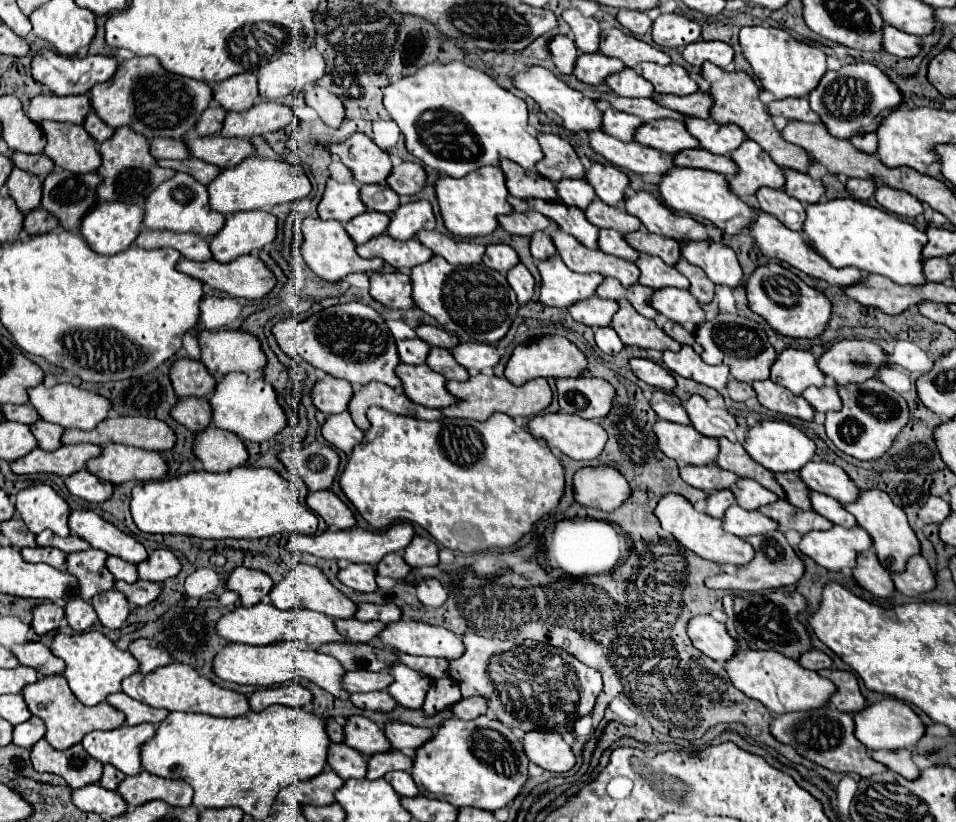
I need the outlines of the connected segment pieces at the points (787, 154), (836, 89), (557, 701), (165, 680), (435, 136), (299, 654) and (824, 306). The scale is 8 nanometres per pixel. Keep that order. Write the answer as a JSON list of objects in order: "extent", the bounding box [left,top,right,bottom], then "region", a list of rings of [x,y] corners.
[{"extent":[702,62,812,174],"region":[[[706,62],[702,68],[704,68],[702,76],[706,80],[710,80],[710,84],[712,84],[712,90],[710,90],[710,94],[714,98],[714,106],[712,106],[712,112],[710,112],[712,118],[716,122],[720,122],[720,124],[736,124],[736,126],[740,126],[746,132],[746,136],[750,140],[758,142],[780,168],[794,168],[794,170],[806,174],[810,164],[812,164],[810,156],[806,154],[804,148],[786,142],[782,138],[782,134],[776,130],[776,126],[772,122],[772,116],[768,114],[766,104],[762,104],[760,98],[758,98],[760,88],[756,86],[756,82],[746,72],[726,72],[726,70],[710,64],[710,62]]]},{"extent":[808,62,902,140],"region":[[[856,62],[842,66],[838,72],[826,72],[808,100],[832,136],[850,140],[856,134],[874,132],[876,126],[880,126],[880,122],[888,116],[888,112],[902,104],[902,94],[878,66],[870,62]]]},{"extent":[450,632,602,734],"region":[[[466,632],[464,636],[466,652],[458,660],[450,660],[450,676],[462,688],[462,696],[482,696],[488,700],[490,710],[496,714],[500,722],[510,728],[520,728],[524,732],[532,730],[552,730],[558,734],[574,732],[574,722],[582,716],[588,716],[594,710],[596,698],[602,690],[600,672],[580,664],[572,654],[548,646],[536,640],[490,640],[482,638],[474,632]]]},{"extent":[122,662,250,718],"region":[[[172,662],[168,666],[162,666],[150,674],[132,674],[122,682],[122,692],[132,696],[134,700],[140,700],[152,708],[166,708],[170,712],[180,710],[180,712],[200,712],[200,714],[210,714],[210,716],[224,716],[224,718],[236,718],[244,716],[250,712],[248,698],[240,692],[226,690],[212,680],[200,676],[192,666],[188,664],[178,664]]]},{"extent":[384,62,542,178],"region":[[[432,62],[416,70],[416,74],[406,76],[400,82],[392,82],[388,88],[384,88],[384,106],[392,120],[400,126],[400,132],[406,138],[406,150],[426,166],[452,178],[460,178],[482,166],[498,166],[502,158],[518,162],[522,168],[534,168],[542,158],[538,140],[526,130],[526,102],[500,88],[486,72],[470,68],[464,62]]]},{"extent":[214,642,348,698],"region":[[[282,642],[272,646],[244,646],[244,644],[228,644],[214,658],[214,672],[222,680],[230,680],[236,684],[254,684],[254,686],[274,686],[288,680],[310,680],[330,692],[334,698],[348,698],[348,692],[342,686],[344,666],[328,654],[318,652],[314,646],[306,642]]]},{"extent":[746,262,832,338],"region":[[[776,262],[758,266],[750,274],[750,278],[746,280],[746,296],[750,310],[760,314],[782,336],[816,338],[818,334],[822,334],[830,320],[832,304],[828,302],[828,298],[822,292],[804,284],[798,276],[794,276],[794,272]]]}]

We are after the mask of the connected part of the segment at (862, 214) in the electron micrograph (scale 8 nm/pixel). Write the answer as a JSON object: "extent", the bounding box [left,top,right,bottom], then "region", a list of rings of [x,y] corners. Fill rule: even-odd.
{"extent":[802,198,928,284],"region":[[[854,198],[808,204],[806,214],[808,216],[802,232],[808,236],[808,242],[834,268],[854,266],[868,274],[886,276],[896,284],[926,284],[922,248],[924,242],[928,242],[928,238],[910,222]]]}

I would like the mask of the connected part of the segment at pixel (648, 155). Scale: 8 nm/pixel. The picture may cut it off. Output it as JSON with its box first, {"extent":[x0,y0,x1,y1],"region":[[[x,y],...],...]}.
{"extent":[588,132,674,174],"region":[[[590,132],[588,134],[590,146],[602,154],[610,164],[618,168],[632,170],[636,174],[666,174],[674,168],[674,156],[664,154],[660,150],[654,150],[650,146],[638,144],[638,142],[620,142],[604,132]]]}

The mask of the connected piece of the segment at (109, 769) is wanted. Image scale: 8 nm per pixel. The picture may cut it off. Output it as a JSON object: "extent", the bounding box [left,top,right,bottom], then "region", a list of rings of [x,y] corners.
{"extent":[100,766,126,790],"region":[[[104,766],[104,774],[102,774],[102,780],[100,780],[100,786],[104,786],[106,790],[116,790],[116,786],[124,780],[126,776],[120,774],[120,770],[116,770],[114,766]]]}

